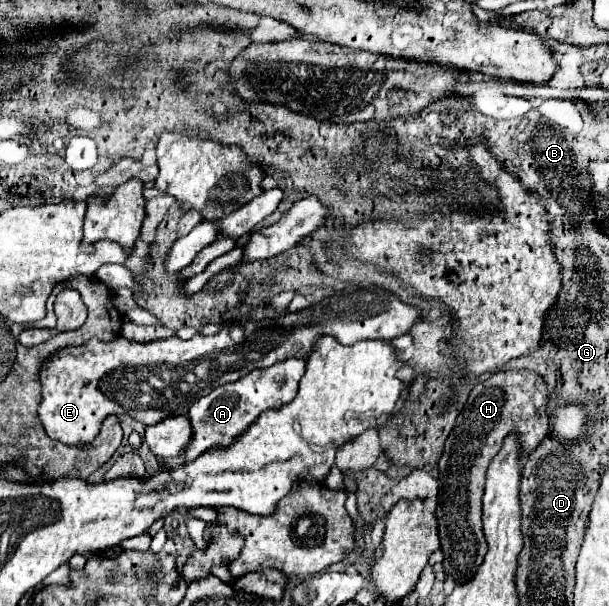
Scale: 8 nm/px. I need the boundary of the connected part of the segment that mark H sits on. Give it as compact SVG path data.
M501 370L475 384L463 410L459 412L439 460L441 486L437 502L441 550L445 554L443 566L447 574L457 578L457 582L469 580L487 554L487 542L481 530L481 498L489 462L501 450L509 432L521 434L521 448L525 448L525 454L531 454L547 436L547 404L549 390L537 372Z

